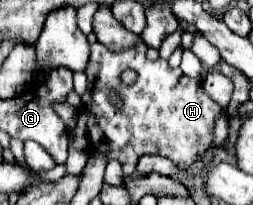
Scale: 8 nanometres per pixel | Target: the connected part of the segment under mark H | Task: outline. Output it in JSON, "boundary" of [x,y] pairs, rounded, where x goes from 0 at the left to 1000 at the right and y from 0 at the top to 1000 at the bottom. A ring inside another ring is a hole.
{"boundary":[[[557,195],[502,244],[478,254],[439,254],[423,244],[407,215],[375,205],[360,224],[360,283],[352,312],[336,332],[336,361],[352,380],[352,459],[360,459],[360,595],[344,595],[344,663],[352,663],[352,702],[368,722],[368,741],[399,741],[423,761],[423,780],[455,771],[478,790],[494,859],[526,859],[534,849],[534,810],[542,780],[573,751],[628,751],[652,761],[668,780],[684,780],[708,810],[747,810],[771,761],[818,722],[826,683],[834,683],[834,634],[842,634],[842,595],[866,566],[866,507],[850,507],[802,439],[794,390],[763,390],[747,371],[731,371],[715,351],[715,332],[676,332],[660,312],[660,293],[621,283],[605,302],[589,302],[573,283],[581,254],[581,215],[565,215]],[[486,341],[526,341],[542,351],[542,390],[526,415],[502,420],[478,400],[478,351]],[[431,439],[462,439],[486,468],[486,517],[478,537],[447,527],[439,498],[423,488],[423,449]]]}

